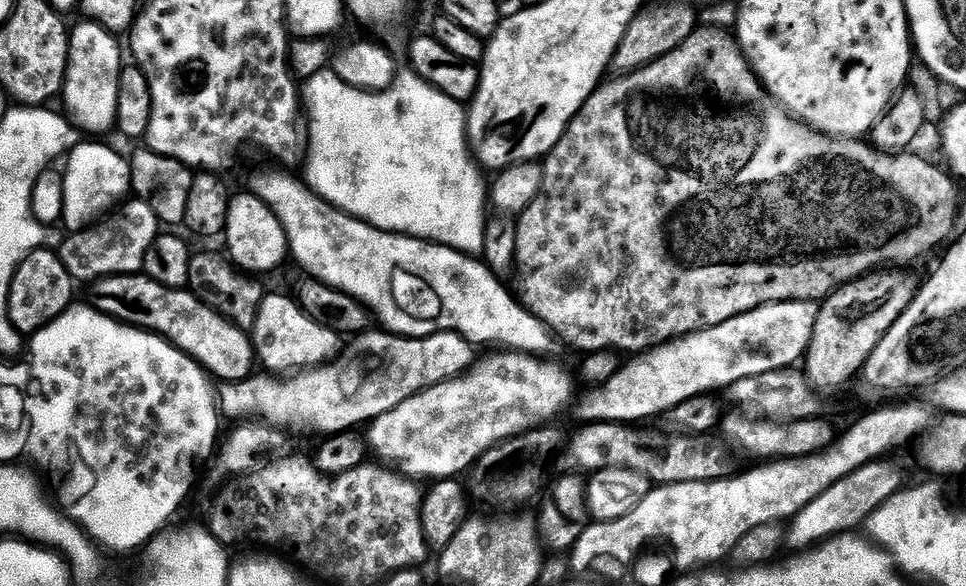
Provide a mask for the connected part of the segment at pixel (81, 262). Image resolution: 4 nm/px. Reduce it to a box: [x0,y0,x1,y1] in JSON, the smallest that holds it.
[58,198,158,282]

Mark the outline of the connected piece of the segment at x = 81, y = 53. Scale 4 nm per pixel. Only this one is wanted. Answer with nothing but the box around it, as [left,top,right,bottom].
[62,20,124,134]

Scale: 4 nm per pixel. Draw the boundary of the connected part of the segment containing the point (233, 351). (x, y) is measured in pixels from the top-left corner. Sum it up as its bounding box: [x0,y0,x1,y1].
[173,290,258,382]

